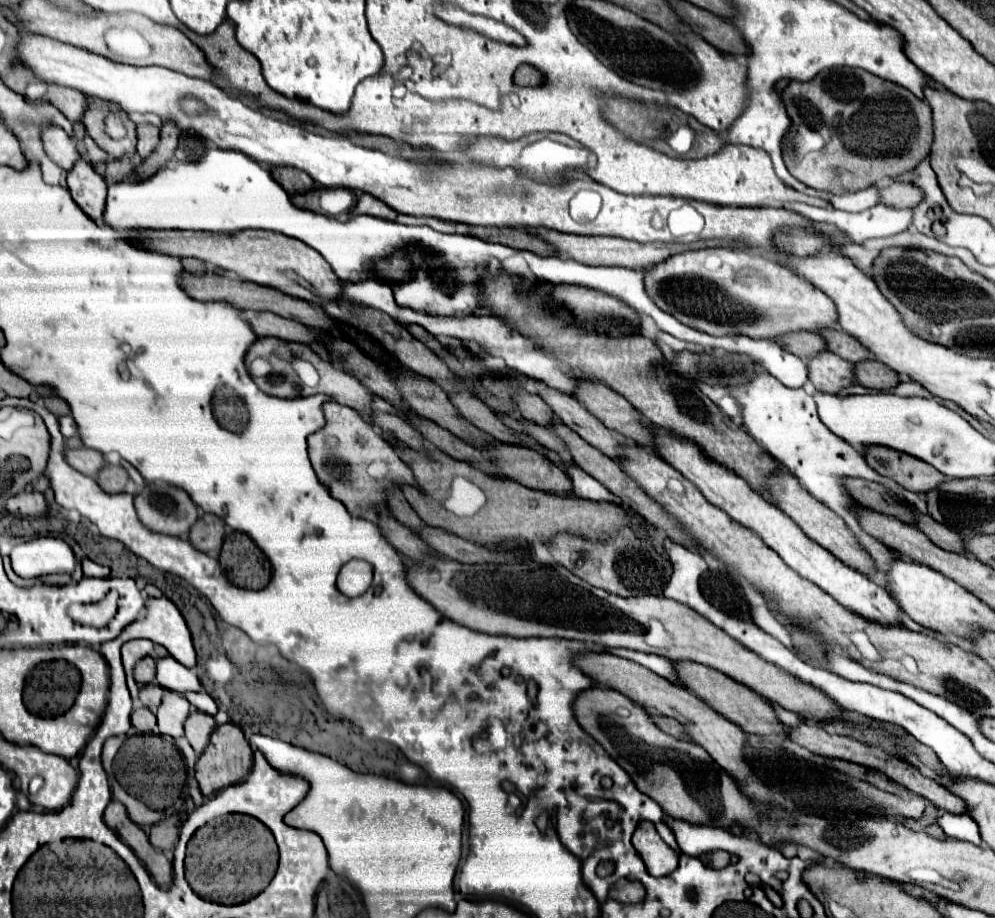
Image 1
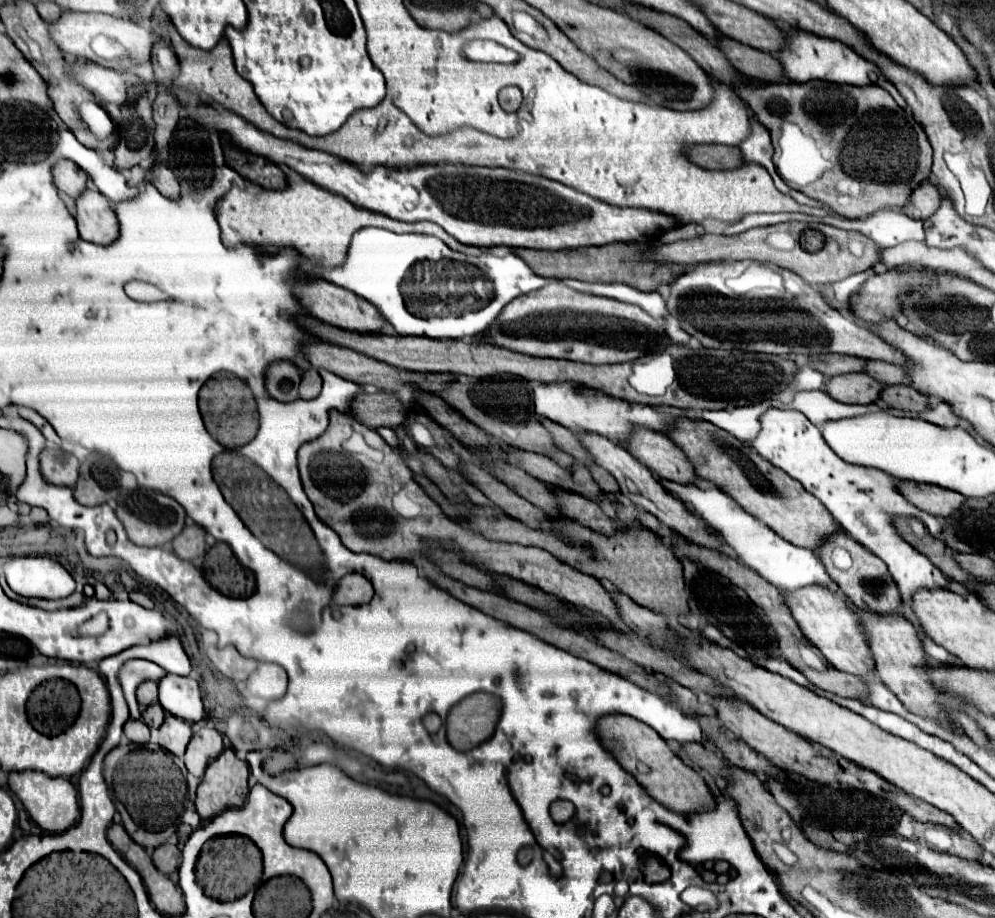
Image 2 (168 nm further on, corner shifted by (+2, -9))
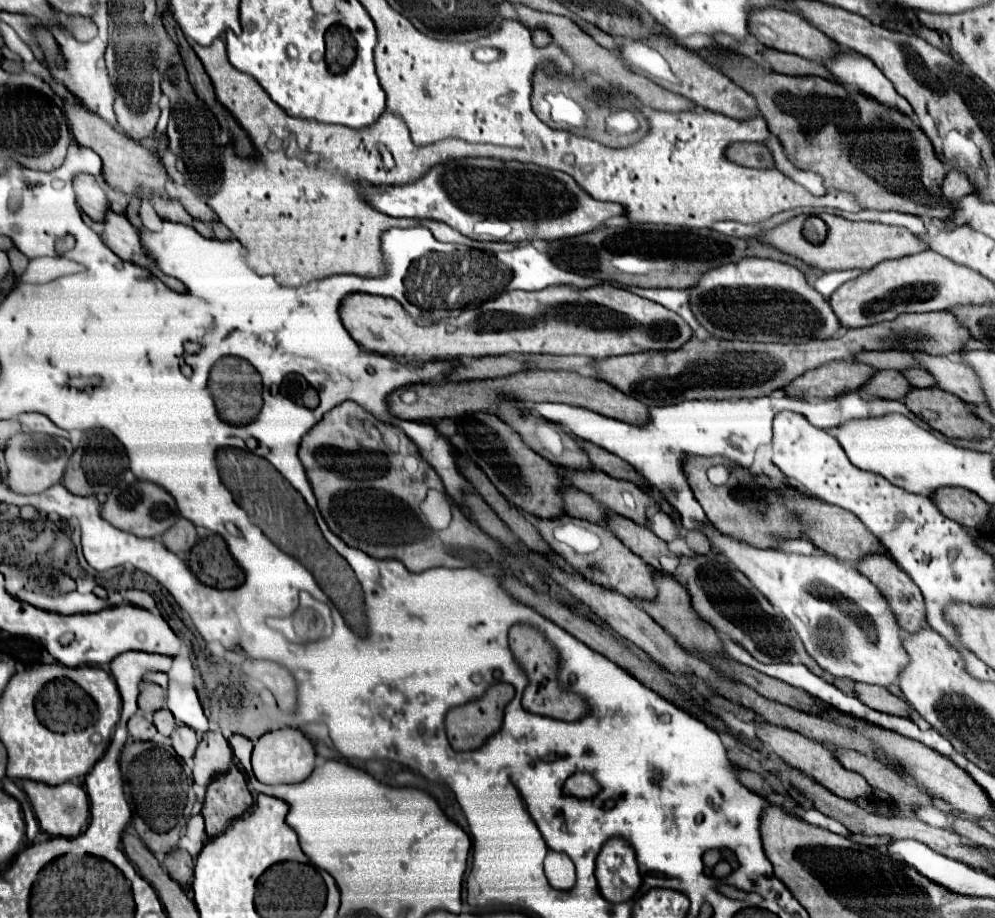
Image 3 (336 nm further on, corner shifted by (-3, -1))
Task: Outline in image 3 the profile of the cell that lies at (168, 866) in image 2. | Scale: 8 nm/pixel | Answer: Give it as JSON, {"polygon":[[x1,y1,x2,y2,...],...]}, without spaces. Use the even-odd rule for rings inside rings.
{"polygon":[[171,851,165,859,163,859,163,867,167,869,167,873,171,875,171,879,175,879,181,887,187,887,191,885,193,881,193,859,187,851]]}

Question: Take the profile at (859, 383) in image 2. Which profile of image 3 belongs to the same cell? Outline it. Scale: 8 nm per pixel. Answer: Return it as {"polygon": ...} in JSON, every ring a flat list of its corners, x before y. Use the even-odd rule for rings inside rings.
{"polygon":[[879,371,875,373,869,383,865,387,861,387,863,391,877,395,881,399,903,399,913,385,905,379,905,375,901,371]]}

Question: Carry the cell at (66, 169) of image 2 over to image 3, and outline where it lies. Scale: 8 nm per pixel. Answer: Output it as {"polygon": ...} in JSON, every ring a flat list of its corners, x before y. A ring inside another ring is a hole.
{"polygon":[[77,175,75,177,75,193,77,193,77,203,85,213,101,223,105,219,105,213,109,211,109,199,105,197,103,189,99,187,97,179,93,175]]}

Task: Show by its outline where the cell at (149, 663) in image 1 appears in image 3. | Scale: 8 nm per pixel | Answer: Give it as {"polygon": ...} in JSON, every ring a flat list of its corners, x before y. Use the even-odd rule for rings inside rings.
{"polygon":[[145,683,137,703,143,713,155,713,165,707,165,689,161,689,155,683]]}

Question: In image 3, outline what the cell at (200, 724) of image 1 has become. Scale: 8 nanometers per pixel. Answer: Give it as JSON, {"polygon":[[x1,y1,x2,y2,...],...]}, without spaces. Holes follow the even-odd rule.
{"polygon":[[207,733,193,757,193,781,207,787,213,779,227,773,233,765,233,753,221,733]]}

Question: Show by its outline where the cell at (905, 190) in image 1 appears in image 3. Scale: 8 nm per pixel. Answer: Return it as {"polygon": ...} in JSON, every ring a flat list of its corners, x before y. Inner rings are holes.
{"polygon":[[949,169,947,177,943,181,943,197,947,197,947,199,959,197,961,199,963,195,969,195,969,193,975,193,975,185,957,169]]}

